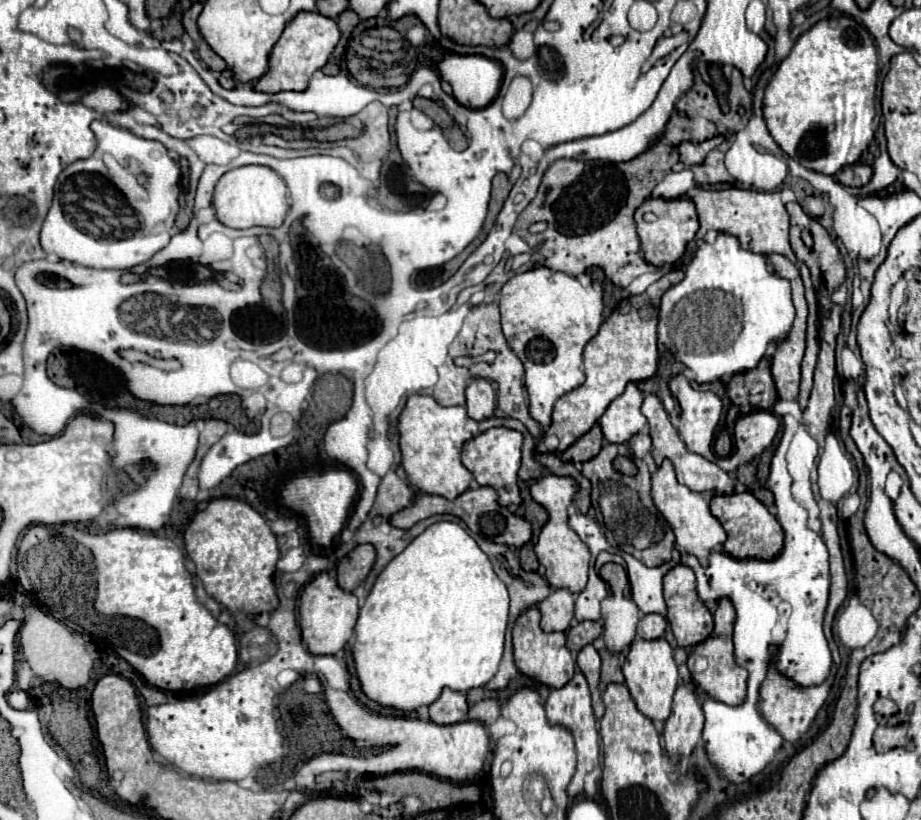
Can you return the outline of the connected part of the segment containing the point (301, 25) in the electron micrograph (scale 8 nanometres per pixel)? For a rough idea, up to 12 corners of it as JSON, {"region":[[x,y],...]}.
{"region":[[297,13],[269,53],[257,91],[305,91],[341,33]]}

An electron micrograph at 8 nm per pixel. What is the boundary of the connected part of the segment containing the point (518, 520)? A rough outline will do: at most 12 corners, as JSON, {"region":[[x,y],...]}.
{"region":[[507,511],[497,543],[523,547],[531,539],[531,523]]}

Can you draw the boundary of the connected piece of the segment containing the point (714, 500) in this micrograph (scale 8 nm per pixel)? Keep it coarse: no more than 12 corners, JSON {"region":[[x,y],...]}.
{"region":[[749,491],[717,493],[711,513],[735,559],[773,559],[779,521]]}

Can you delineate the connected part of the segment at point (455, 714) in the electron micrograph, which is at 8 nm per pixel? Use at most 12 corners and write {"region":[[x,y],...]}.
{"region":[[445,689],[429,705],[429,717],[439,725],[467,721],[467,699]]}

